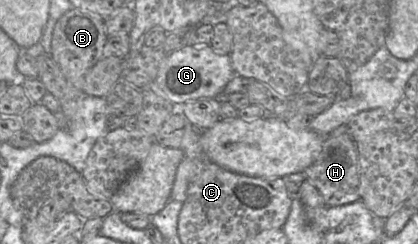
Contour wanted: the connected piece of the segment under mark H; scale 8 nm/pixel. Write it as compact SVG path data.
M347 125L340 126L324 137L322 151L304 175L318 190L328 207L342 206L360 200L357 143L347 132Z

